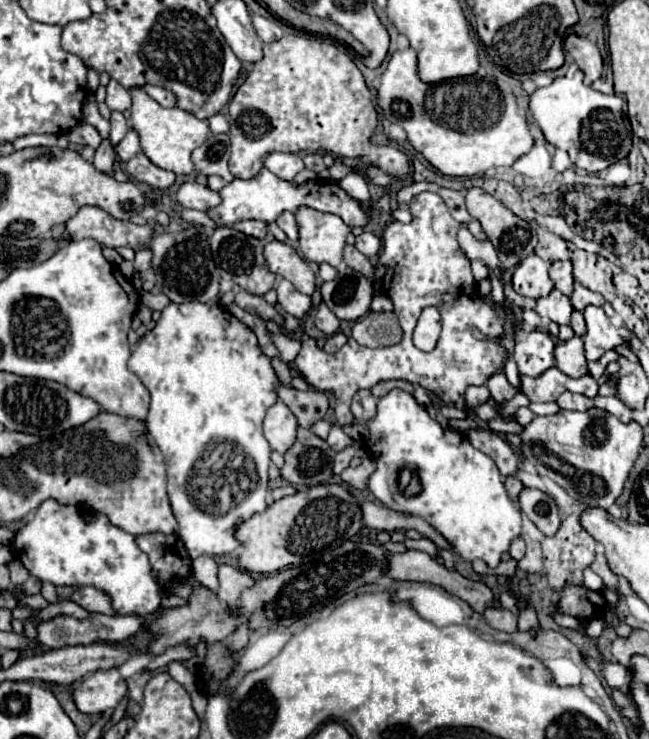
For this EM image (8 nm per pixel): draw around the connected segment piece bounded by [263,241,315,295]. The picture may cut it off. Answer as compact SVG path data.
M271 241L265 245L263 255L267 261L267 269L271 273L291 281L297 291L301 291L305 295L313 295L315 275L313 275L309 263L305 259L301 259L293 247L289 247L287 243Z

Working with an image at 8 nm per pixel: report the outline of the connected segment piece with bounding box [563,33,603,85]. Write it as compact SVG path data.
M575 33L565 37L565 51L575 59L579 69L585 73L585 83L591 85L595 79L603 73L603 59L599 53L599 47L589 41L587 37L579 37Z

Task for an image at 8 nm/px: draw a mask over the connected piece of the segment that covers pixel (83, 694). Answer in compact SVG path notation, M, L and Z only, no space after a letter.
M99 669L83 681L79 691L73 691L73 699L81 713L105 713L125 697L127 683L117 669Z

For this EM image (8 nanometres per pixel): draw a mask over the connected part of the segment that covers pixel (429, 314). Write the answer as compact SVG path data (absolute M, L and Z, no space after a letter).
M423 309L415 333L413 333L413 343L415 347L419 347L421 351L433 351L433 349L423 349L423 341L437 341L441 333L441 317L439 317L439 309Z

